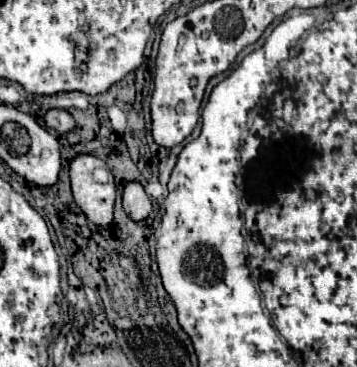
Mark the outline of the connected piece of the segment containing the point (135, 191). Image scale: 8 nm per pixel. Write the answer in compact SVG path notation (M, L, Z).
M127 183L123 191L123 209L133 221L143 221L151 213L151 201L139 183Z

